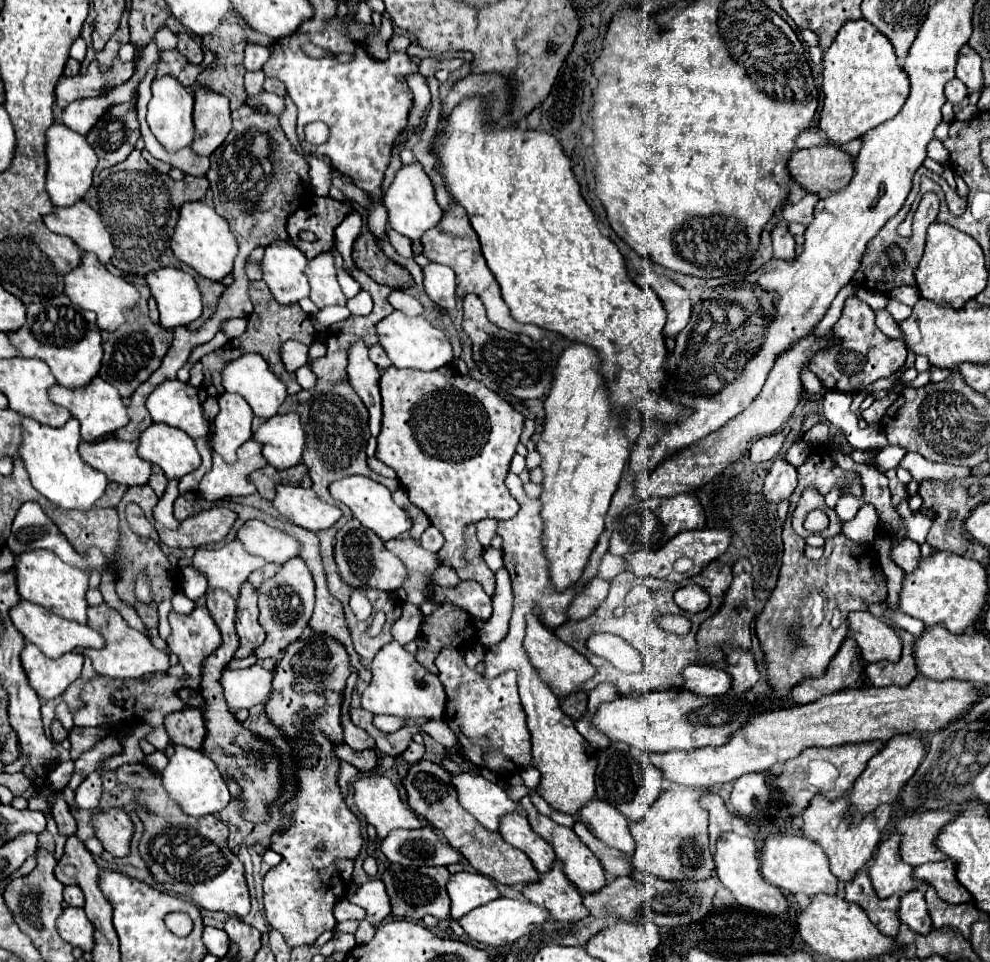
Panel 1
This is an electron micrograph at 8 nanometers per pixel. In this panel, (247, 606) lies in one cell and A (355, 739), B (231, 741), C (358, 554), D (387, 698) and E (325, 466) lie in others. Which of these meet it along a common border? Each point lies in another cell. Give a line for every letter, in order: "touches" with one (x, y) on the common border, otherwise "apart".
A: apart
B: touches (235, 629)
C: apart
D: apart
E: apart

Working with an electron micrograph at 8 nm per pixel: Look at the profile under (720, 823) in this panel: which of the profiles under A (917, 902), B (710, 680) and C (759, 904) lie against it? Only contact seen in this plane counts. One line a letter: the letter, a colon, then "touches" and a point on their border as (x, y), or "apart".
A: apart
B: apart
C: touches (719, 838)

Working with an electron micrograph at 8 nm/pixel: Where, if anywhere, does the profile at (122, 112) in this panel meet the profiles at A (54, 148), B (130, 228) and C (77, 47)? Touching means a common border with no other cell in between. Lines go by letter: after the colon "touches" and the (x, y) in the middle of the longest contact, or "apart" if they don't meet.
A: touches (94, 152)
B: touches (116, 163)
C: apart

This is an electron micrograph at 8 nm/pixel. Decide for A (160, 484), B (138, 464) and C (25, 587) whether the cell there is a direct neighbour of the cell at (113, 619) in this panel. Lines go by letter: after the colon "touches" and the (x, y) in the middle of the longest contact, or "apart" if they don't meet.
A: apart
B: apart
C: touches (87, 614)

